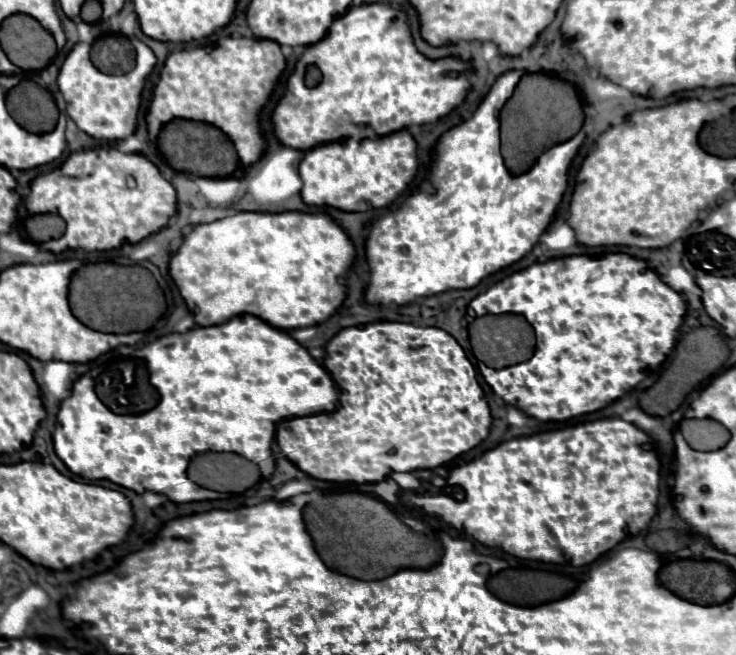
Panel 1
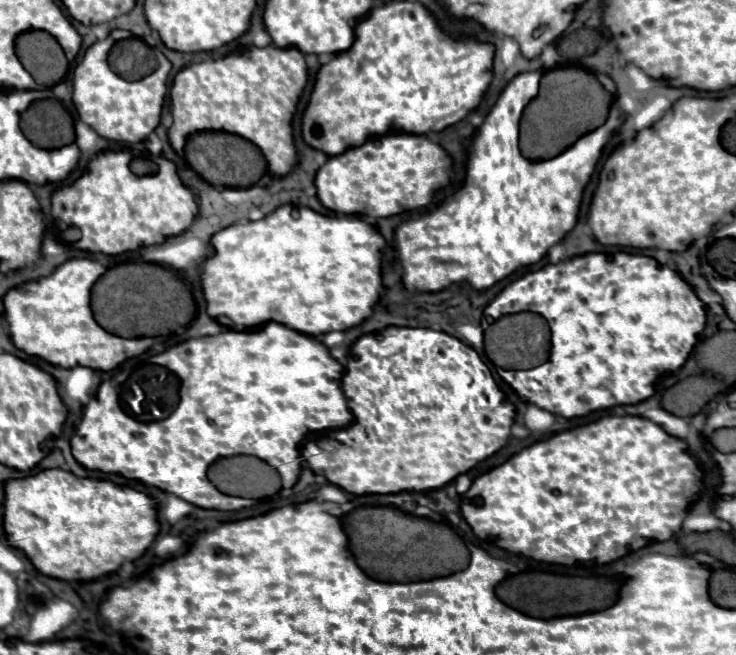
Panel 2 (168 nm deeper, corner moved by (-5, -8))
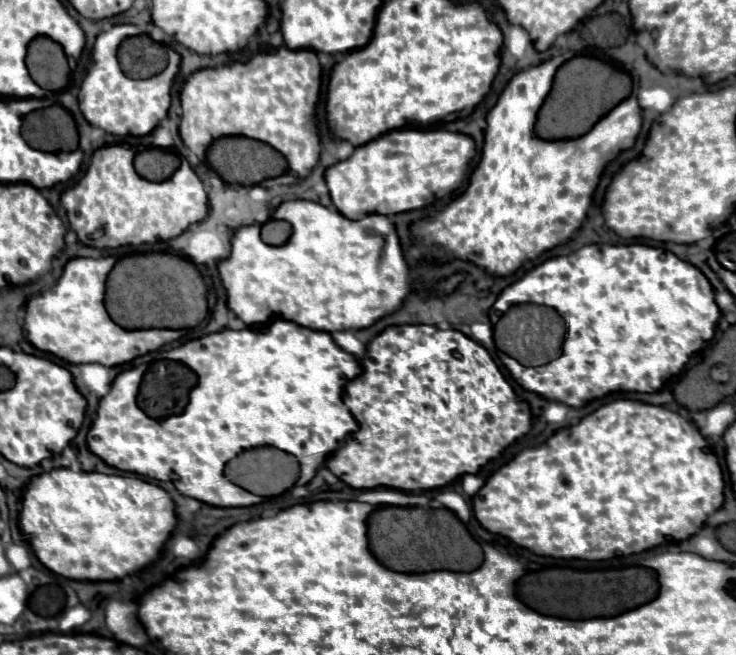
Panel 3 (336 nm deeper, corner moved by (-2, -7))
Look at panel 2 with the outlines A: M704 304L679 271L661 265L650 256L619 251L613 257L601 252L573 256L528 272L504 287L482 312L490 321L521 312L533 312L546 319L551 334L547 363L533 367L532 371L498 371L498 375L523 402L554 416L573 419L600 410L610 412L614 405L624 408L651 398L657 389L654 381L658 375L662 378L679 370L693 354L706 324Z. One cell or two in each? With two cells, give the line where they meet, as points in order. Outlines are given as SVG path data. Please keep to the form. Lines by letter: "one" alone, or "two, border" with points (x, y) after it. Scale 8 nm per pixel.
A: one

